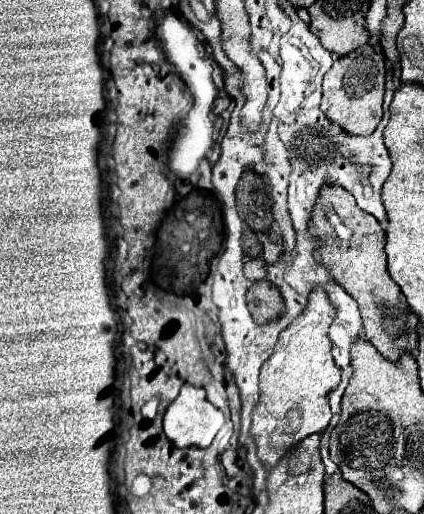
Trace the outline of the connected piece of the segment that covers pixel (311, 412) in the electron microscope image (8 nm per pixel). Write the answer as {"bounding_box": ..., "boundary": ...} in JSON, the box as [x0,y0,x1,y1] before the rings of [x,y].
{"bounding_box":[250,287,340,469],"boundary":[[[320,287],[314,289],[312,295],[308,297],[306,309],[280,333],[278,343],[274,347],[274,353],[262,365],[262,371],[260,371],[260,401],[254,407],[254,413],[252,413],[250,435],[256,441],[258,459],[266,469],[276,467],[278,461],[286,455],[286,451],[290,447],[298,445],[308,435],[322,433],[328,427],[330,419],[332,419],[328,393],[332,389],[336,389],[338,383],[340,383],[340,369],[332,361],[332,353],[330,353],[332,343],[330,343],[330,339],[326,335],[332,319],[334,319],[334,307],[330,305],[326,293]]]}

